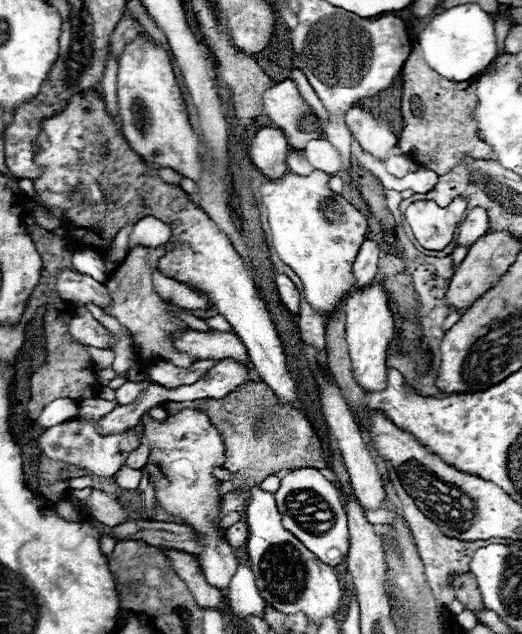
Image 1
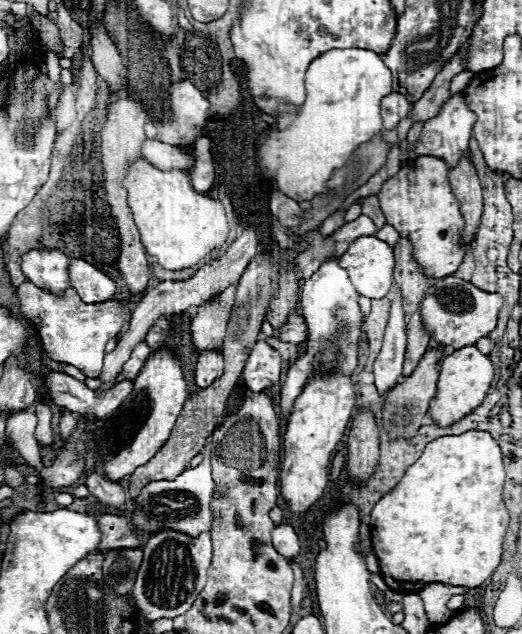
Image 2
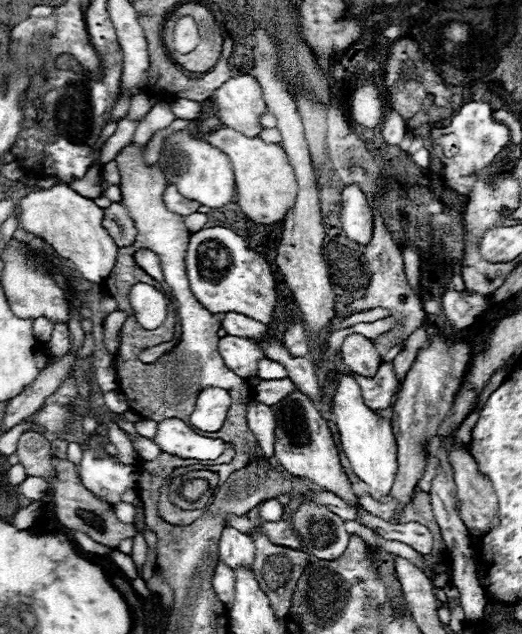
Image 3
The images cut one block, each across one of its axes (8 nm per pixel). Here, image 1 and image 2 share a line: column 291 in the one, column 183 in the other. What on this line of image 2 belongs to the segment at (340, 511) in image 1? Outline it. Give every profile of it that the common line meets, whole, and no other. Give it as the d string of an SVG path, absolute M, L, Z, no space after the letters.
M204 458L200 466L186 468L176 480L158 480L144 486L140 496L136 498L138 504L142 504L144 500L144 508L132 512L132 524L142 534L170 528L170 530L178 530L190 536L198 536L200 532L206 532L212 526L214 514L210 510L210 500L214 492L216 492L216 484L210 474L210 462L208 458Z

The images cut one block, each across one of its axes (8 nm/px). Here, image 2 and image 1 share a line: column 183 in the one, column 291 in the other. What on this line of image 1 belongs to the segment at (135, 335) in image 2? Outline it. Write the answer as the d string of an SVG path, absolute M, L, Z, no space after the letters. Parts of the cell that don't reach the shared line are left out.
M276 274L276 286L282 304L292 312L298 314L300 310L300 290L294 286L294 282L286 274Z

